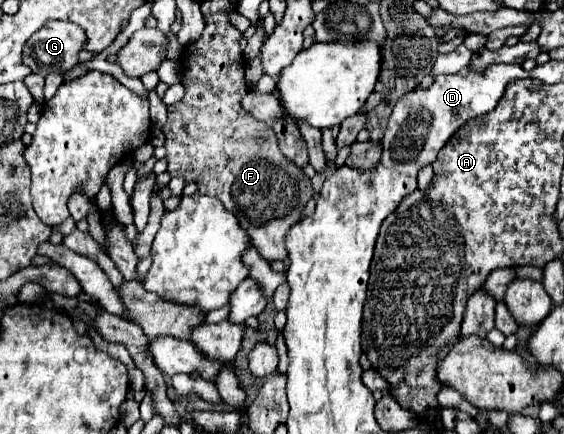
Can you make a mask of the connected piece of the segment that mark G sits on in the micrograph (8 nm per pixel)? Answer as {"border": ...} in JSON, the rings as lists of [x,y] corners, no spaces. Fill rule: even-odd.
{"border":[[[52,20],[44,24],[24,44],[24,64],[40,76],[66,74],[78,64],[78,52],[84,44],[84,30],[72,22]]]}

